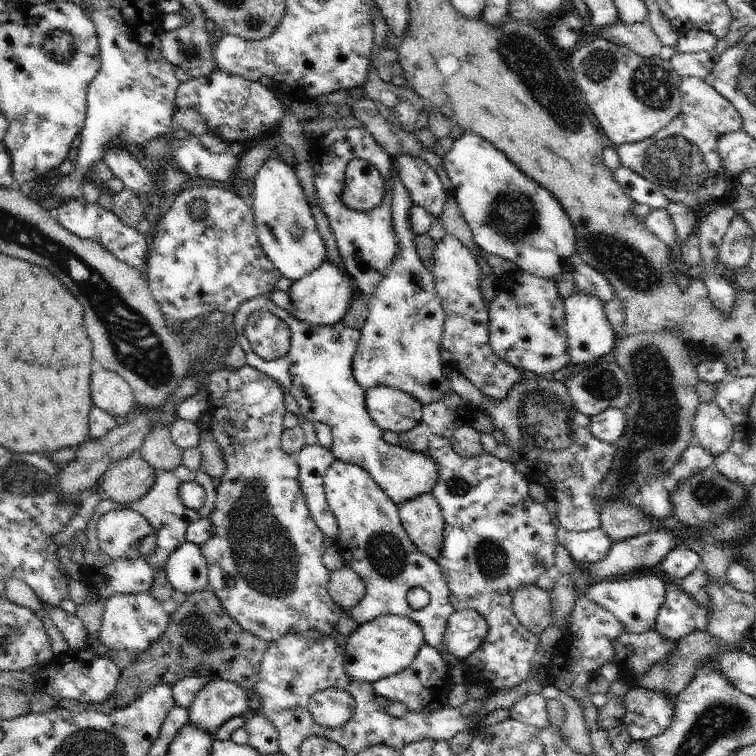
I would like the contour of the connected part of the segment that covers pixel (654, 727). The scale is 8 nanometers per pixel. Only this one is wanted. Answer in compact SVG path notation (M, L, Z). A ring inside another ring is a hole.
M640 686L628 689L624 697L626 715L622 724L628 728L632 741L655 737L672 722L676 697L667 699L663 693Z

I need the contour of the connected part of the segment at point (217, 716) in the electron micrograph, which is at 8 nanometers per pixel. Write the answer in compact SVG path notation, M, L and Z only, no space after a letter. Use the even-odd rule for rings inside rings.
M215 678L194 699L189 724L215 738L225 722L248 713L248 691L232 681Z

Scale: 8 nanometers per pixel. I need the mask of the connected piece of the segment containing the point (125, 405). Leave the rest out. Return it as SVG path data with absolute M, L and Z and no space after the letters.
M94 362L92 370L90 388L94 407L114 418L124 418L130 412L136 412L137 404L132 387L119 374L98 366L98 362Z

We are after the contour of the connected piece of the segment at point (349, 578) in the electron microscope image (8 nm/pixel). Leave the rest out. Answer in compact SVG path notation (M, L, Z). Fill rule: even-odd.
M344 566L339 571L331 573L327 591L332 600L339 604L346 613L354 608L361 598L364 598L365 582L356 571Z

